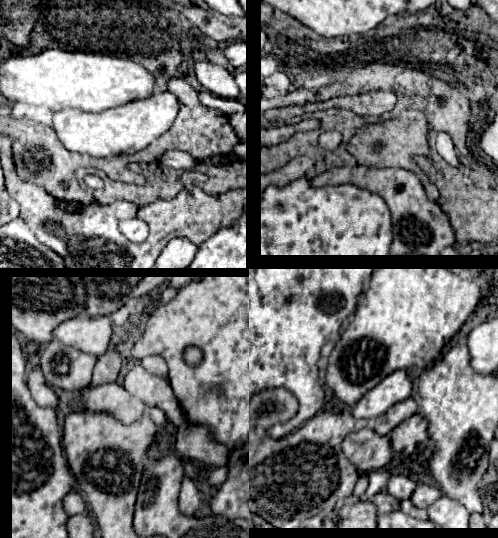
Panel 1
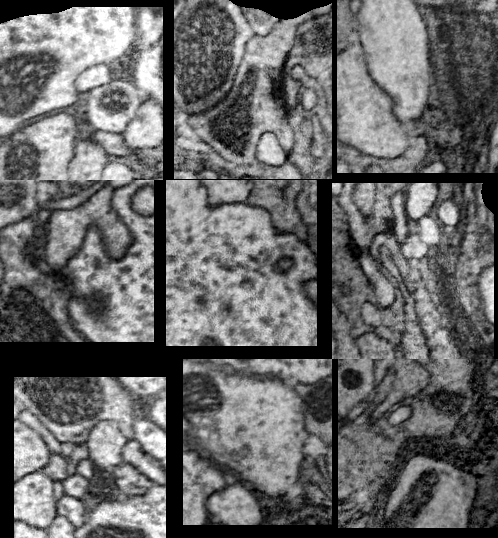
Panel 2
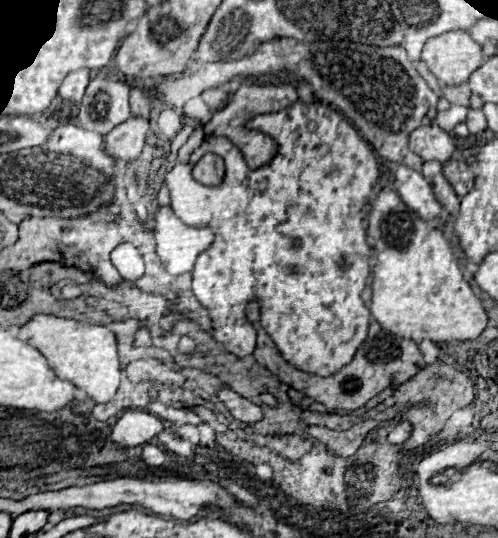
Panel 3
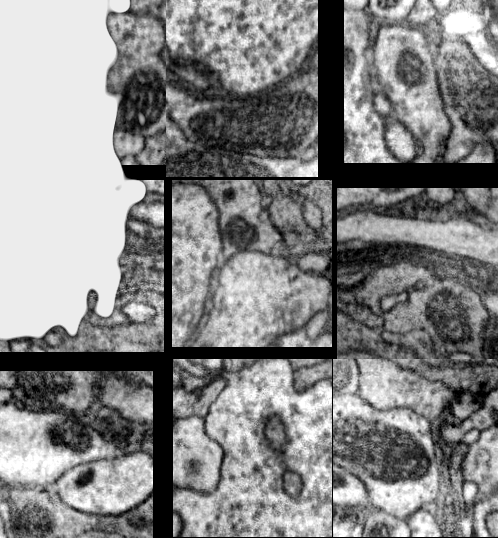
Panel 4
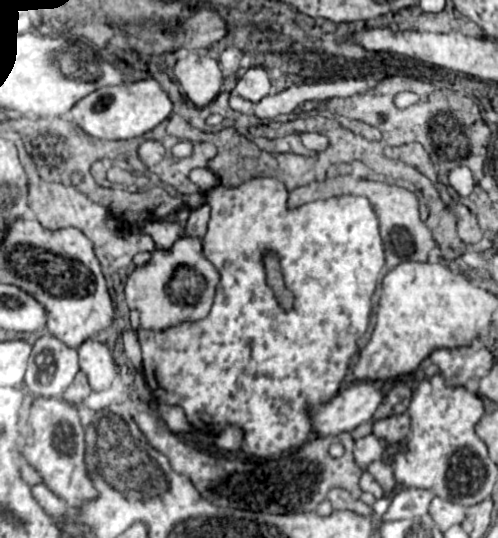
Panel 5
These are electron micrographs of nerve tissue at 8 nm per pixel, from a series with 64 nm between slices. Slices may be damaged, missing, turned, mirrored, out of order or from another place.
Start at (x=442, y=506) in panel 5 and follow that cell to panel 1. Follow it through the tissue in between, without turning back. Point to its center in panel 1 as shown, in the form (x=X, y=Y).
(x=452, y=515)

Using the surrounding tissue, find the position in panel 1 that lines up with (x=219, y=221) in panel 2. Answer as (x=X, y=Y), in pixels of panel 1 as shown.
(x=223, y=283)

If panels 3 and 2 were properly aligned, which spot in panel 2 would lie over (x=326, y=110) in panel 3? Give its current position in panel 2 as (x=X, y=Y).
(x=67, y=301)

